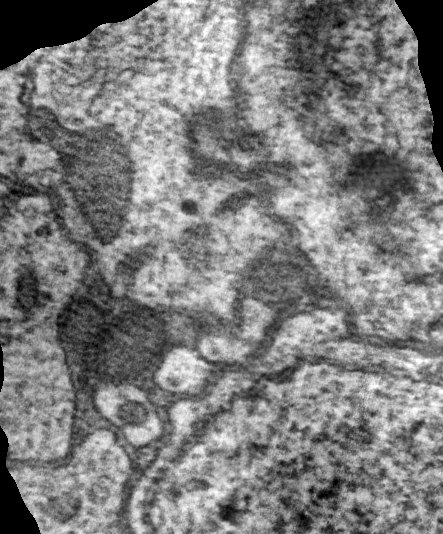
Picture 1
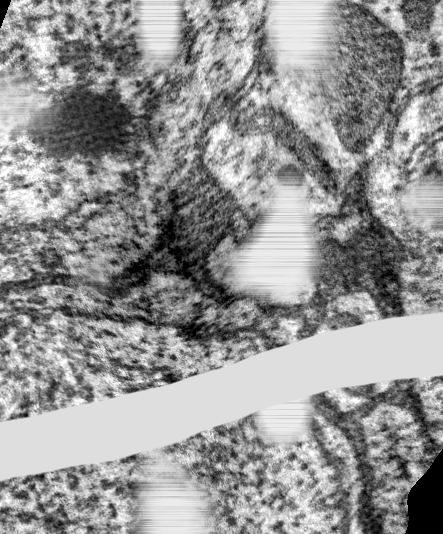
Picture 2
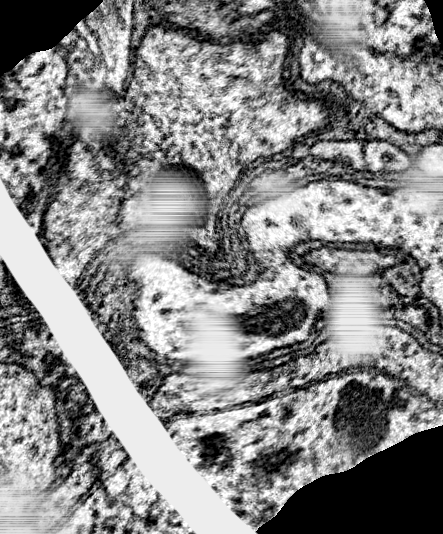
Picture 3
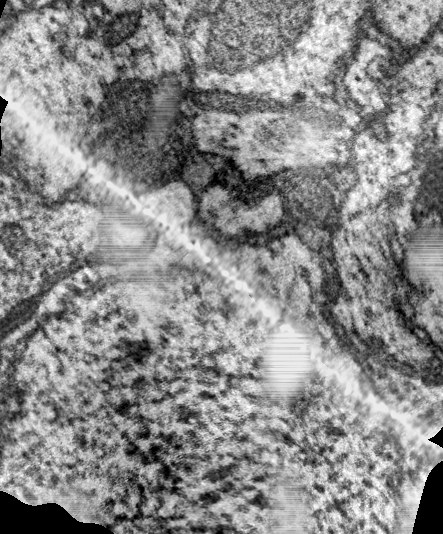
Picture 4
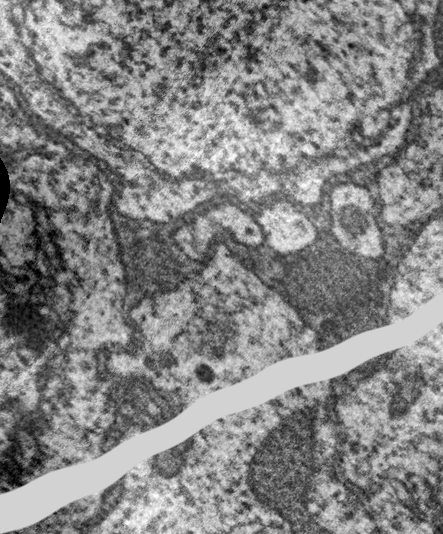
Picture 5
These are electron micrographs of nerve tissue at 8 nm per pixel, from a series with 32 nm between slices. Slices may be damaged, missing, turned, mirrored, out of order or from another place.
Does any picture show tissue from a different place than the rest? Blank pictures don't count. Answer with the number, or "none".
3

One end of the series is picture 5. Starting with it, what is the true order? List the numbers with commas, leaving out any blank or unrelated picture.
5, 1, 4, 2

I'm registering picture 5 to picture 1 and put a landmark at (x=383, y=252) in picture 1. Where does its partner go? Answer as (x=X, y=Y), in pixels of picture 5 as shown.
(x=59, y=248)

